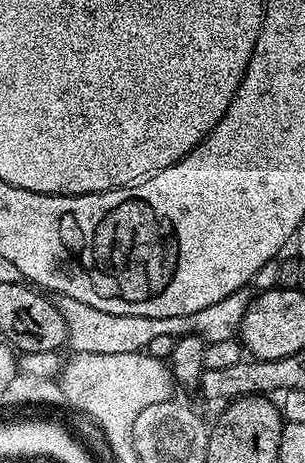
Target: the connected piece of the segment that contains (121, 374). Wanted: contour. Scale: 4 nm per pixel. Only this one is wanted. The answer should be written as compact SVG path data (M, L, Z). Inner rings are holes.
M146 351L126 355L90 355L73 352L71 356L72 358L67 359L64 365L68 371L64 379L64 388L72 401L83 404L86 417L97 425L97 430L101 434L115 424L134 429L138 415L142 415L146 407L173 400L174 380L169 366L152 358Z

